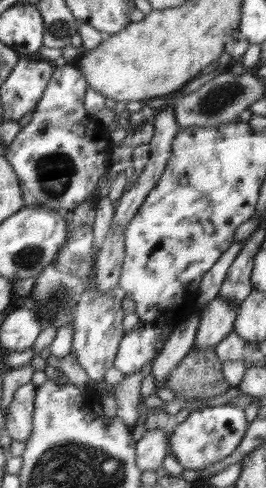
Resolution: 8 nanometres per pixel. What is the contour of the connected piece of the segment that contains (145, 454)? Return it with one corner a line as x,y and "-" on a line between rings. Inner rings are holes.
166,429
148,430
145,436
136,442
136,464
143,472
155,471
162,465
167,454
168,438

